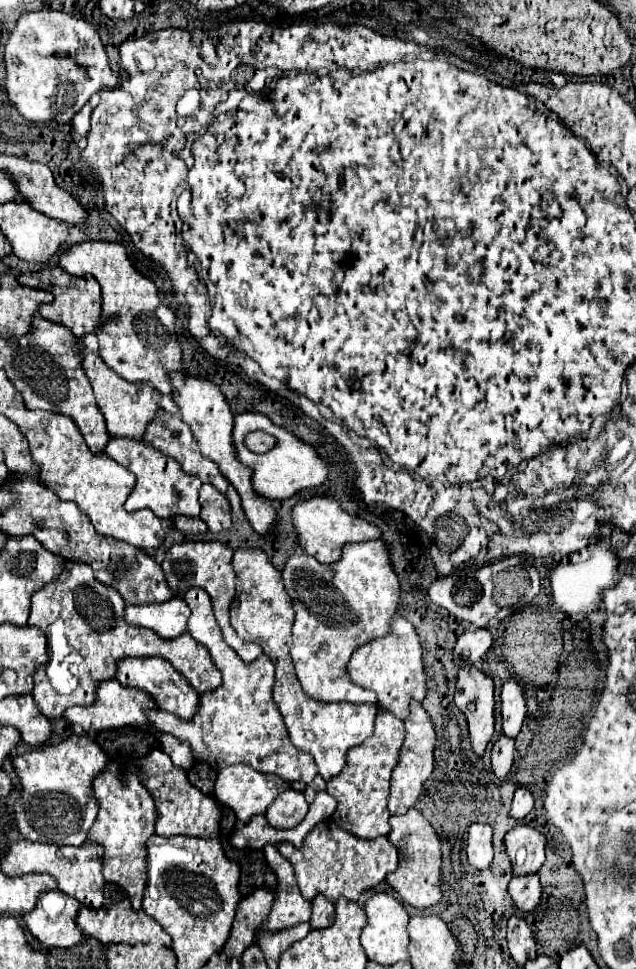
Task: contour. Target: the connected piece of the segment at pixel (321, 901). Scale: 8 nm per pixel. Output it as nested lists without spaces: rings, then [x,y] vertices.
[[[318,895],[318,897],[312,901],[312,919],[310,919],[312,929],[324,929],[324,927],[332,925],[334,919],[336,919],[334,903],[328,901],[324,895]]]

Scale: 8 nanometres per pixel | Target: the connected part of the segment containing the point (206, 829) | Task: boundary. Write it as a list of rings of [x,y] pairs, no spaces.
[[[172,767],[170,771],[160,771],[156,775],[140,775],[142,785],[148,789],[156,803],[158,821],[156,821],[156,835],[160,837],[174,837],[174,835],[188,835],[200,839],[214,839],[220,835],[220,817],[222,809],[210,795],[204,795],[198,787],[188,781],[186,771]]]

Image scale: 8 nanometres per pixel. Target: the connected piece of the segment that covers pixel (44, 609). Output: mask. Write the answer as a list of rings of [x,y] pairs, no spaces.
[[[72,561],[66,563],[66,569],[54,581],[46,583],[32,595],[28,625],[46,633],[50,657],[44,665],[46,681],[34,681],[32,697],[48,719],[60,719],[72,705],[92,705],[96,701],[96,685],[114,679],[116,665],[124,657],[162,657],[170,661],[198,693],[214,691],[222,683],[222,675],[218,673],[208,649],[190,633],[164,641],[152,629],[128,625],[124,621],[124,607],[126,603],[120,593],[96,581],[90,565]]]

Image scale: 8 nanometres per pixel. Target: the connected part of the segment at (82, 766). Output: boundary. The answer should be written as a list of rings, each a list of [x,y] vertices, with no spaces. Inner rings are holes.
[[[88,735],[70,737],[60,745],[32,749],[16,757],[12,763],[22,783],[22,795],[16,801],[14,811],[24,839],[74,847],[84,843],[98,813],[96,799],[92,797],[92,777],[108,765],[108,757],[100,745]]]

